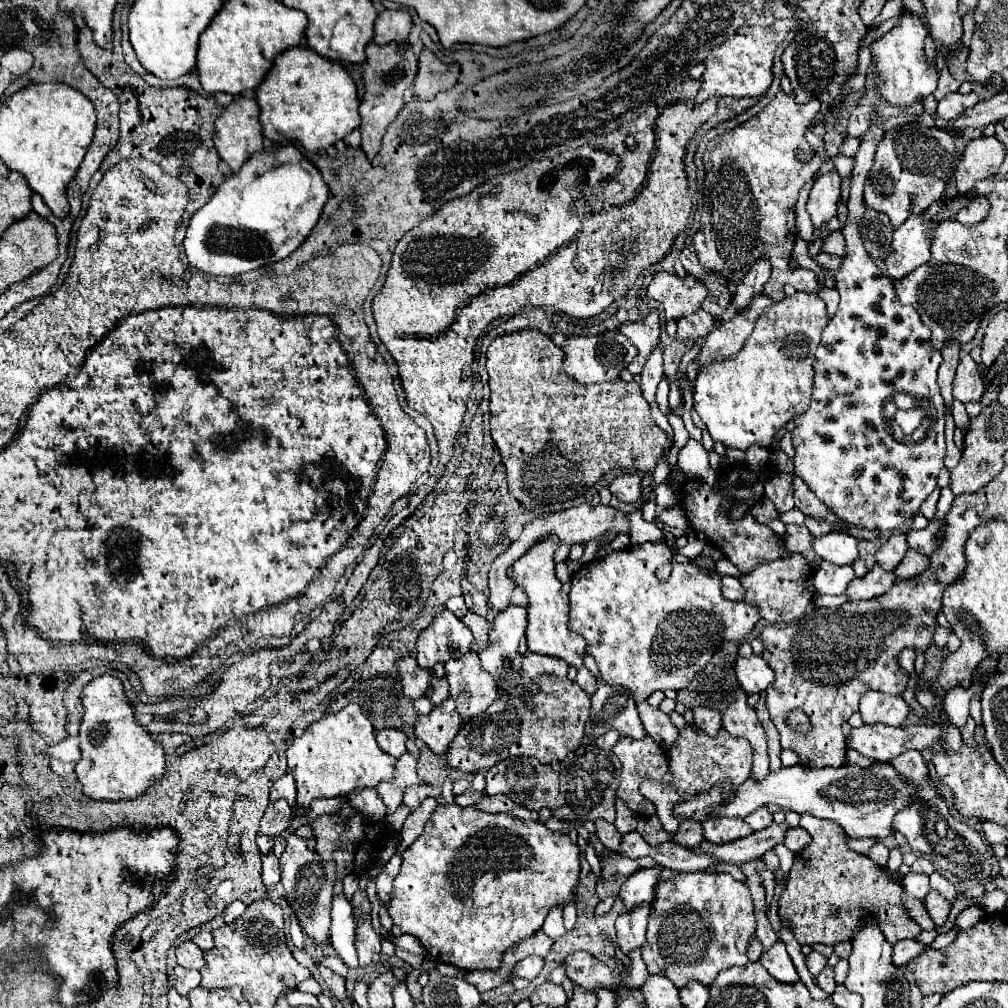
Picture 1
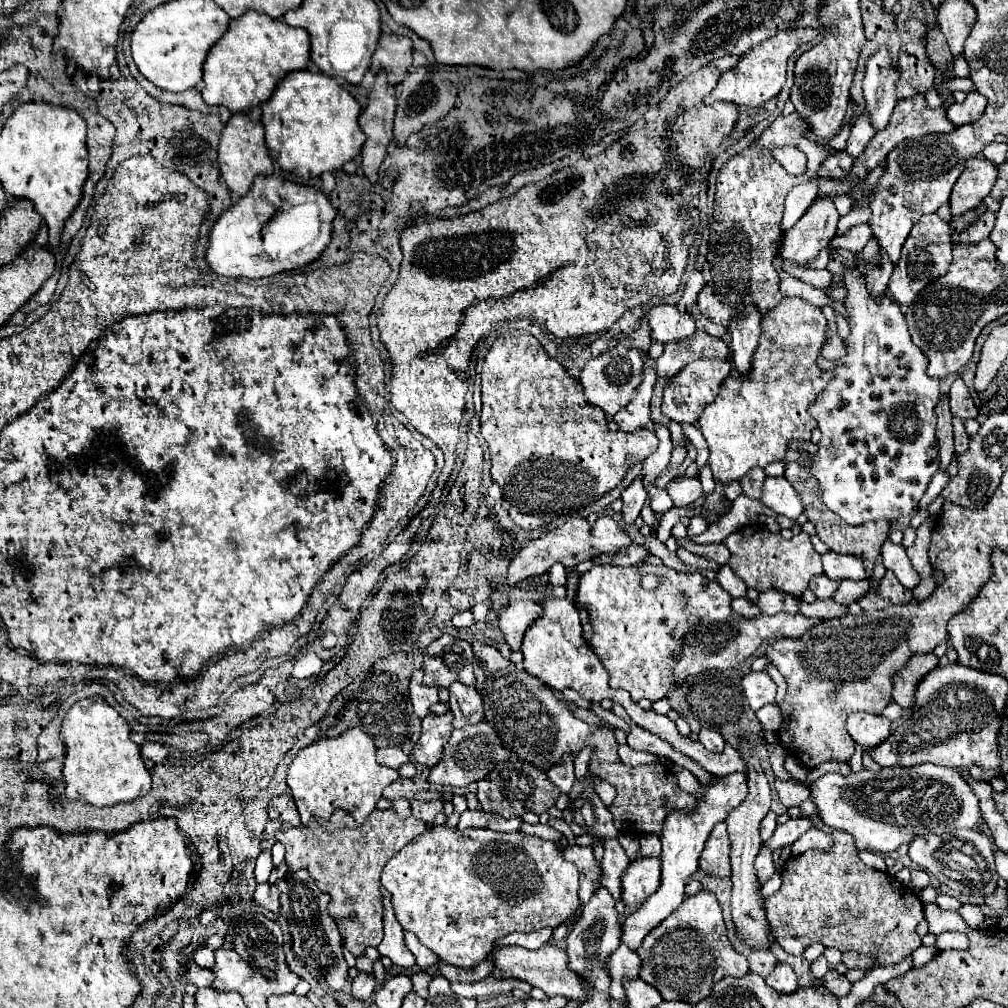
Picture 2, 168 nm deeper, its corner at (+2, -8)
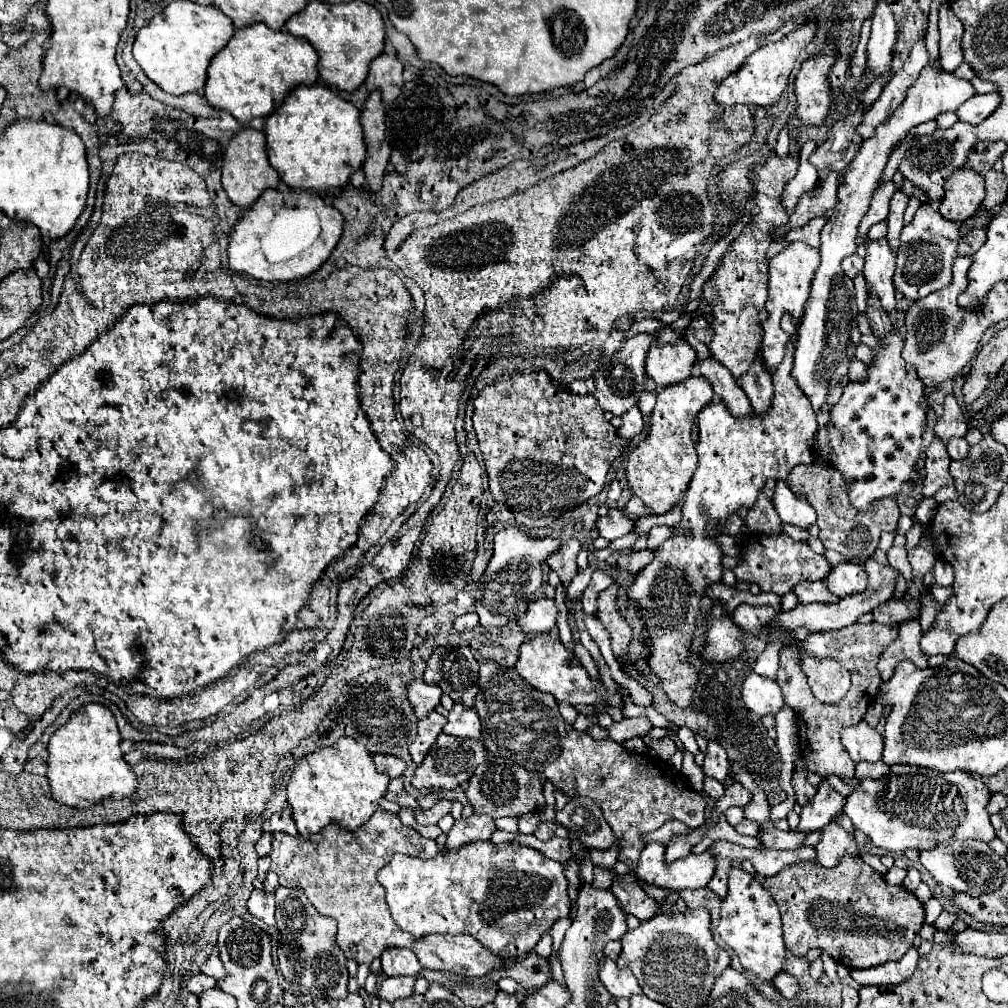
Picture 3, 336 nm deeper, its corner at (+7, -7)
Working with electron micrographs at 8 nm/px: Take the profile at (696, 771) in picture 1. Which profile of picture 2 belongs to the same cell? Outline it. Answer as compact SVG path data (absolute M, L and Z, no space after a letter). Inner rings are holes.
M741 772L723 776L723 778L715 778L715 782L711 786L703 786L705 794L699 798L697 808L687 814L681 810L669 810L671 814L667 814L665 822L663 822L663 832L661 832L661 844L663 844L663 852L661 852L661 860L663 860L663 874L661 874L661 886L655 894L651 894L637 912L629 914L623 920L623 938L621 942L625 946L629 946L631 950L637 950L639 944L643 942L643 938L655 928L659 926L659 922L663 922L673 910L679 908L681 900L685 898L683 888L685 888L685 880L697 872L697 860L699 854L705 846L705 840L709 838L711 830L715 824L723 822L727 818L727 814L737 808L745 796L747 796L747 776L743 776Z

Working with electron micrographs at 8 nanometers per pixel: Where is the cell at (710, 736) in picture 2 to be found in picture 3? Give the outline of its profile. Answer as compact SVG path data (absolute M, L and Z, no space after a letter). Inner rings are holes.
M714 741L708 743L702 771L708 777L714 777L718 781L724 781L728 777L728 757L726 757L726 751L720 743L714 743Z

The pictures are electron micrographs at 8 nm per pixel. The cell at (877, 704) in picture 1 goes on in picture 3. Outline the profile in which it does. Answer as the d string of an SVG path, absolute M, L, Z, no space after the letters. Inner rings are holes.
M866 721L842 729L842 745L854 763L878 761L882 757L882 747L884 747L882 735Z

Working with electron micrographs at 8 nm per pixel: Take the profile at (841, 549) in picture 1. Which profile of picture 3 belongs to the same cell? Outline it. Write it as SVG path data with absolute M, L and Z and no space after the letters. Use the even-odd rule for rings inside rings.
M856 563L832 565L832 569L826 577L826 585L838 597L858 593L858 591L866 589L866 571L864 571L864 567L860 567Z

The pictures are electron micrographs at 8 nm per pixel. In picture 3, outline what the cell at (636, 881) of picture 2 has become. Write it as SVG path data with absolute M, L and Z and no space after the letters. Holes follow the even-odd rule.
M648 843L642 849L638 867L634 869L634 875L640 883L648 883L654 887L662 887L662 889L698 889L704 887L712 873L714 873L714 857L710 857L710 853L702 853L702 855L690 855L684 859L674 861L672 865L664 865L664 845L662 843Z

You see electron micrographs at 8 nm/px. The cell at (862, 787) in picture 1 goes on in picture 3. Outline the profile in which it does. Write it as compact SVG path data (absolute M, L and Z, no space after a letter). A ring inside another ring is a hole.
M892 765L888 775L880 779L862 779L852 793L846 797L844 813L852 819L854 827L870 837L870 841L886 851L904 851L904 849L930 849L944 839L982 839L992 841L996 837L996 829L990 823L986 813L986 805L990 799L990 791L984 787L980 779L972 779L964 771L942 773L928 767L912 767L912 765Z

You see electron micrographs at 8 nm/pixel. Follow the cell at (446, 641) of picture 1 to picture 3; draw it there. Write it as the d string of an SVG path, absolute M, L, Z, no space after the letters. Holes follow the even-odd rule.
M436 647L426 661L426 683L436 683L454 701L474 705L478 693L478 661L468 647Z

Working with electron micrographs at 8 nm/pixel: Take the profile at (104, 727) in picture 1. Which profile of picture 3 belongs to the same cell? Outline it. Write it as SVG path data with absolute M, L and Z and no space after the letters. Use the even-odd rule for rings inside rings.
M86 703L74 711L48 743L48 781L58 803L78 809L87 808L104 799L122 799L136 793L138 779L124 761L120 749L120 731L114 715L100 703Z

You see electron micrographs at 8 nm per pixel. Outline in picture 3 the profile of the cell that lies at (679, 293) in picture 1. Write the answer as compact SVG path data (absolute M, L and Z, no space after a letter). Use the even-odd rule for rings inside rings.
M654 331L652 335L654 343L648 351L646 375L652 377L658 387L666 387L690 377L696 361L696 351L692 345L684 337L670 343L660 343L660 331Z

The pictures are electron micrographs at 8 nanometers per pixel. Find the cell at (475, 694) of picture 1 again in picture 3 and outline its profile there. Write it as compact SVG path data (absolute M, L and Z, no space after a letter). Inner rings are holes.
M456 701L450 709L448 723L444 727L448 735L454 737L472 737L480 739L480 719L474 707L466 707L462 701Z

